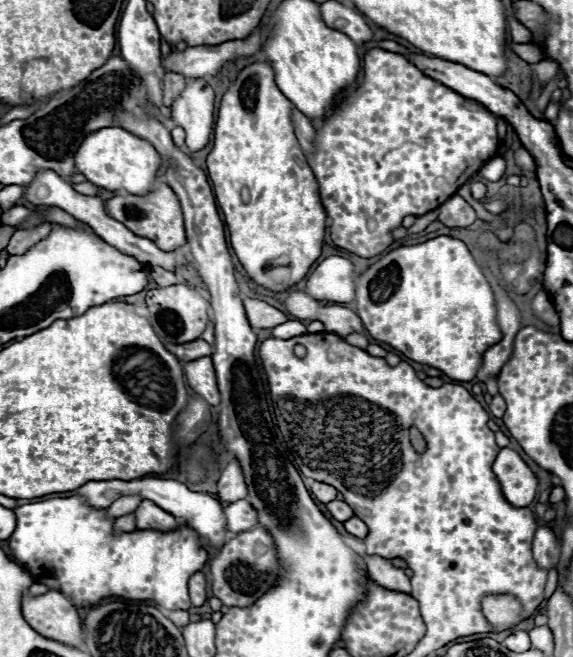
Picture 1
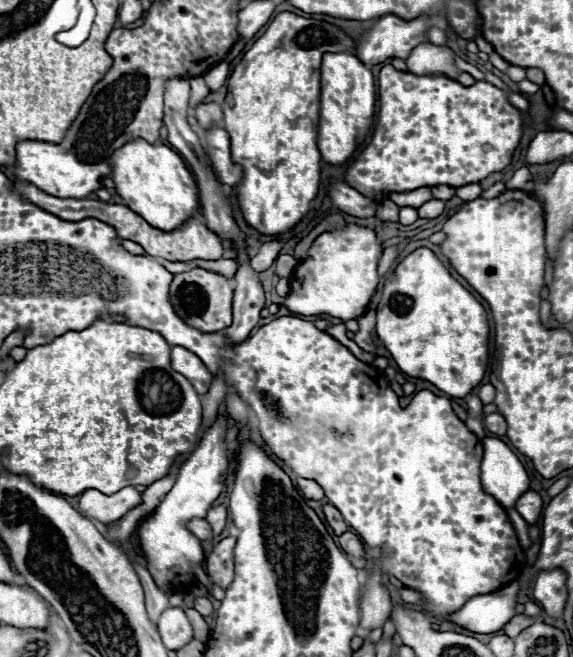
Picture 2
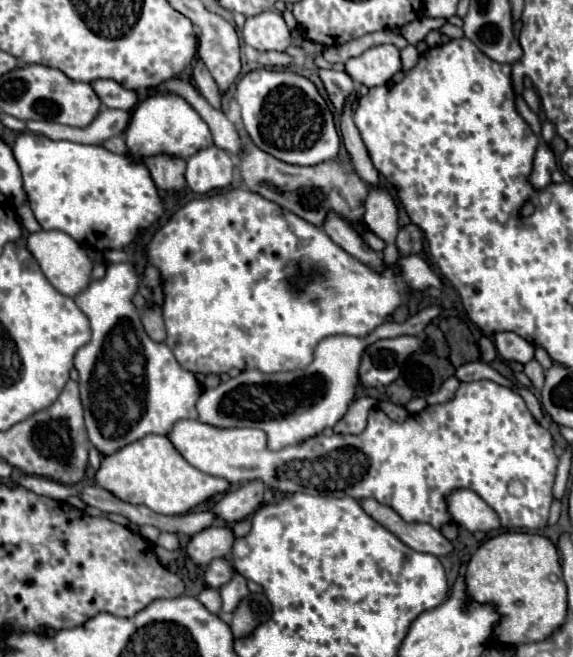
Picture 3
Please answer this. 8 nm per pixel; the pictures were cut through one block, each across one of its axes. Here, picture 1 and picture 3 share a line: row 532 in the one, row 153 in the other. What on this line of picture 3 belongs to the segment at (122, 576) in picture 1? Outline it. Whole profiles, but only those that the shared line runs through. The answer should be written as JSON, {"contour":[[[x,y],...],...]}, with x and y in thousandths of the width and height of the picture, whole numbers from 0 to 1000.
{"contour":[[[272,140],[230,170],[230,183],[220,195],[220,234],[195,234],[161,219],[94,216],[52,201],[28,210],[21,231],[38,262],[49,311],[73,350],[108,350],[136,371],[175,384],[175,377],[220,377],[244,350],[262,347],[286,326],[276,286],[255,250],[248,250],[255,240],[293,234],[328,244],[342,228],[370,219],[363,189],[321,149],[300,140]]]}

